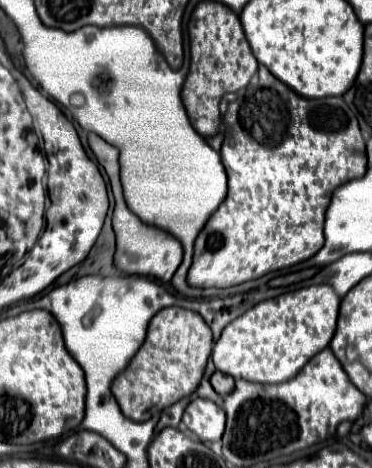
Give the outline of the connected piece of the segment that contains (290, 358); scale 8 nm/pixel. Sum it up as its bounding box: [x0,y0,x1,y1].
[212,286,340,384]

